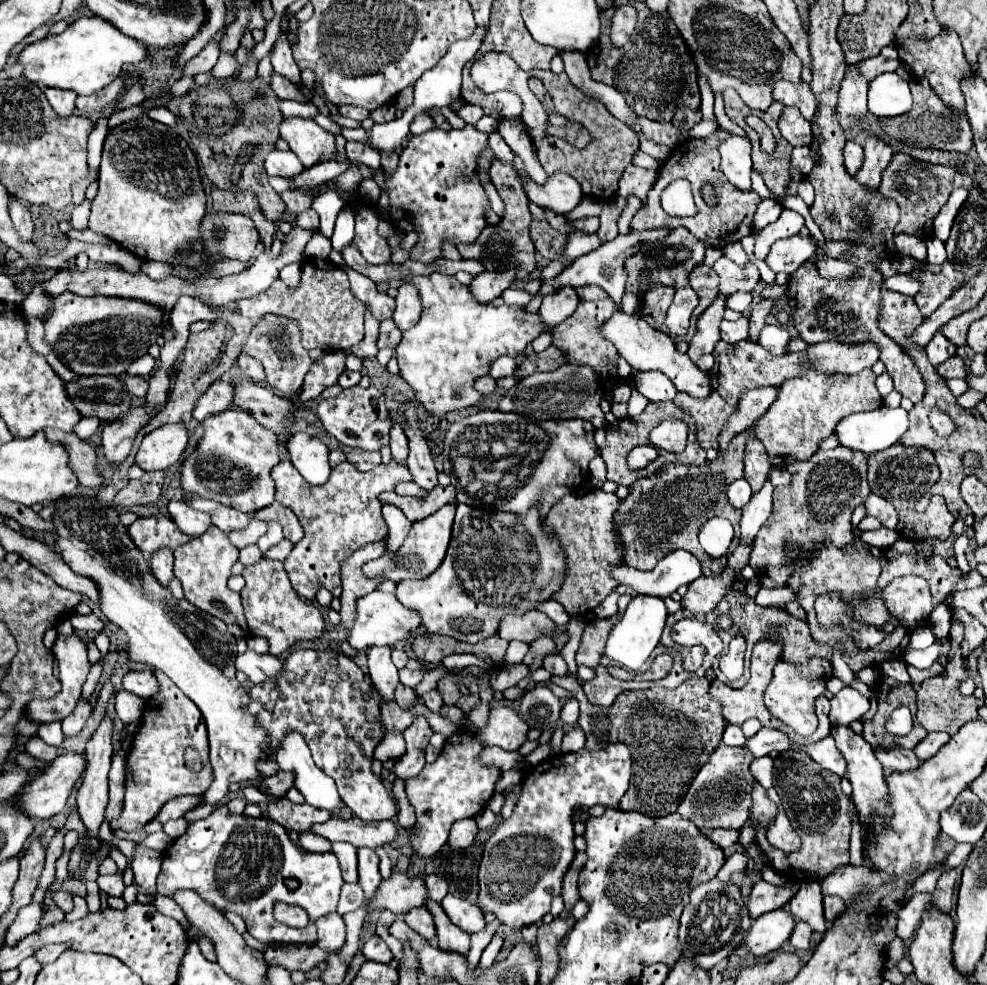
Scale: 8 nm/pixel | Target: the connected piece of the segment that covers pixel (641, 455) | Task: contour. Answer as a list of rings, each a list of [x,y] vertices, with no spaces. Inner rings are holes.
[[[651,445],[635,447],[627,457],[629,457],[627,461],[629,461],[631,469],[641,469],[641,467],[645,467],[649,461],[653,461],[657,457],[657,449],[651,447]]]

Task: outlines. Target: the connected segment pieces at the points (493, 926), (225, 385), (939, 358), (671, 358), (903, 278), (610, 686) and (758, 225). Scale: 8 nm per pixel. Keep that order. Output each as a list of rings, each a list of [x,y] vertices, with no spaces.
[[[493,921],[482,931],[470,935],[470,950],[467,956],[469,969],[474,969],[479,964],[484,949],[490,943],[499,925],[501,925],[499,921]]]
[[[215,381],[203,395],[201,399],[195,403],[193,409],[193,419],[195,421],[203,421],[209,415],[217,415],[225,409],[229,409],[233,399],[233,387],[229,381]]]
[[[937,333],[937,335],[929,341],[929,345],[925,347],[927,357],[929,357],[929,361],[931,361],[933,367],[937,367],[937,365],[941,365],[943,361],[947,361],[949,357],[953,357],[953,355],[955,355],[955,349],[957,349],[957,347],[955,347],[951,341],[947,341],[941,333]]]
[[[615,311],[613,317],[609,317],[599,327],[599,333],[617,349],[617,353],[631,365],[635,373],[657,369],[657,371],[663,371],[679,391],[685,391],[693,397],[707,397],[711,393],[711,383],[707,379],[707,373],[701,371],[687,355],[679,353],[667,333],[653,329],[643,317],[639,315],[631,317],[631,315],[625,315],[623,311]]]
[[[895,275],[895,277],[885,279],[885,287],[891,287],[893,291],[899,291],[899,293],[905,293],[911,297],[915,297],[919,293],[921,285],[923,285],[921,279],[909,277],[909,275]]]
[[[599,663],[595,667],[595,677],[591,681],[583,683],[583,691],[589,699],[589,703],[601,705],[601,707],[611,707],[621,691],[640,690],[645,687],[647,687],[645,681],[619,681],[619,679],[611,677],[605,663]]]
[[[761,199],[761,203],[757,205],[757,211],[755,211],[753,229],[759,231],[759,229],[767,227],[769,223],[777,221],[779,213],[781,213],[781,205],[775,199]]]

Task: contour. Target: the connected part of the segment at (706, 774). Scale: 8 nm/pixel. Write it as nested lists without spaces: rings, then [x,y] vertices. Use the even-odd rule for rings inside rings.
[[[717,747],[711,755],[709,763],[701,767],[697,773],[693,787],[687,791],[683,803],[679,805],[677,813],[683,819],[693,821],[699,829],[741,829],[749,817],[749,805],[751,805],[751,783],[753,775],[749,771],[753,755],[745,747]],[[715,803],[715,813],[709,825],[709,805]]]

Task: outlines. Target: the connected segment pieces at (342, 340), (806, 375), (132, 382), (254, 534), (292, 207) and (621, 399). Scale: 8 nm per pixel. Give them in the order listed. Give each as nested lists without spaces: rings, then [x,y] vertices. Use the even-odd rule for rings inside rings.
[[[307,259],[303,265],[301,285],[299,289],[291,291],[283,285],[283,281],[275,281],[273,287],[259,293],[255,299],[241,299],[237,303],[239,313],[249,317],[253,323],[263,313],[277,313],[295,317],[301,323],[301,335],[303,345],[307,349],[323,349],[323,351],[341,351],[347,347],[357,345],[363,339],[363,319],[365,319],[365,307],[361,301],[357,301],[351,295],[349,281],[343,269],[335,267],[327,259]]]
[[[809,361],[803,367],[807,369],[803,369],[801,375],[785,379],[779,385],[779,397],[757,423],[755,433],[765,443],[769,455],[793,455],[797,459],[809,459],[813,453],[817,453],[819,443],[835,431],[835,423],[839,423],[843,417],[859,411],[879,409],[883,405],[883,399],[875,387],[877,375],[873,369],[865,369],[855,375],[827,375],[817,371]]]
[[[127,377],[125,385],[127,385],[129,393],[135,395],[135,397],[139,397],[139,399],[145,399],[145,395],[149,391],[149,383],[143,377]]]
[[[253,521],[249,523],[245,529],[239,529],[239,531],[229,531],[227,537],[231,543],[235,543],[237,549],[243,549],[247,545],[253,545],[257,543],[257,539],[267,531],[267,525],[263,521]]]
[[[283,191],[283,193],[279,193],[279,197],[285,201],[289,213],[293,213],[293,215],[299,215],[299,213],[311,209],[311,203],[313,203],[313,199],[309,195],[299,195],[297,191]]]
[[[619,383],[615,389],[612,391],[613,401],[619,403],[627,403],[631,397],[632,385],[627,385],[627,383]]]

